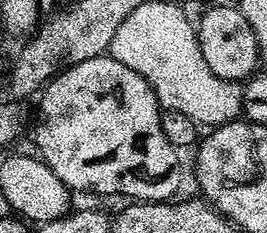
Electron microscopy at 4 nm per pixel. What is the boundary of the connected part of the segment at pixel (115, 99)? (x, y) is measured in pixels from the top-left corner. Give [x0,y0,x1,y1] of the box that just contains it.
[32,55,179,202]

